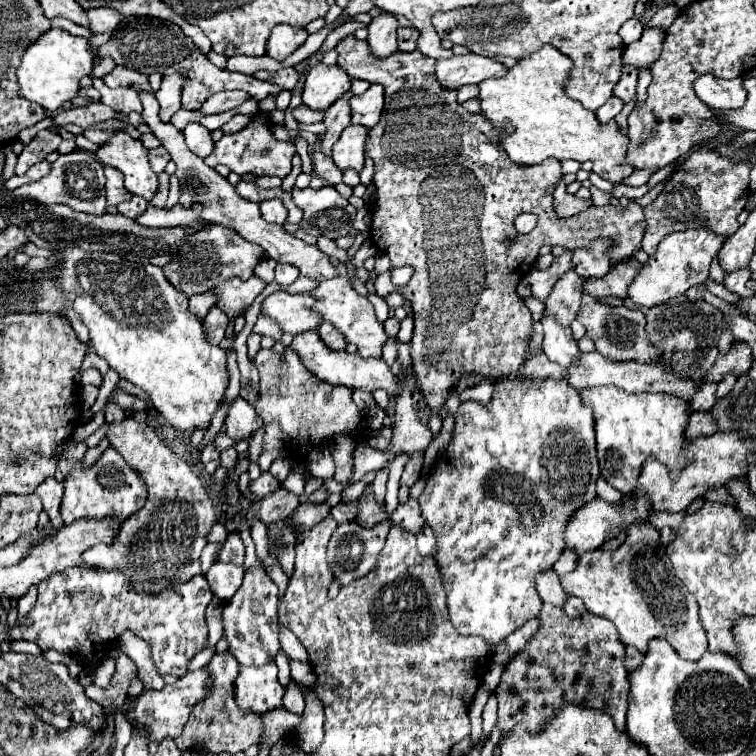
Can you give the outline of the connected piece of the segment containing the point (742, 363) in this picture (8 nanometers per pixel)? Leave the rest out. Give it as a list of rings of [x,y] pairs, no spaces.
[[[733,342],[731,350],[725,356],[719,356],[715,362],[715,368],[709,372],[707,380],[719,382],[727,372],[739,372],[747,374],[751,368],[751,348],[745,342]]]

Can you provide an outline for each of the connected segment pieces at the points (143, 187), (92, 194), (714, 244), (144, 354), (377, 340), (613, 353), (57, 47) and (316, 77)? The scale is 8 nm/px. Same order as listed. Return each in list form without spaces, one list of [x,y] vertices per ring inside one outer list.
[[[119,132],[97,150],[97,158],[125,176],[125,188],[131,194],[143,196],[145,200],[157,194],[157,174],[151,170],[147,148],[141,140]]]
[[[75,150],[71,154],[59,156],[51,164],[51,172],[43,176],[37,182],[23,184],[17,190],[13,190],[15,196],[27,196],[43,204],[67,204],[73,210],[79,212],[93,212],[93,214],[105,214],[105,176],[103,176],[103,164],[97,162],[97,158],[89,152]]]
[[[693,228],[693,230],[673,232],[665,236],[657,252],[649,258],[641,274],[633,280],[633,286],[629,288],[629,298],[639,306],[651,308],[675,296],[681,296],[691,286],[703,284],[709,276],[709,264],[713,256],[719,252],[719,248],[723,246],[723,242],[725,242],[723,238],[717,238],[717,234],[705,228]]]
[[[77,246],[59,250],[59,258],[63,260],[59,276],[55,278],[63,292],[77,294],[73,310],[89,328],[91,346],[97,356],[105,358],[121,378],[143,388],[149,394],[155,410],[159,410],[171,426],[189,432],[193,428],[205,430],[225,394],[229,374],[225,350],[205,340],[201,320],[195,318],[187,308],[187,296],[171,286],[163,270],[153,264],[125,262],[121,256],[115,256],[111,252],[85,252]]]
[[[339,276],[339,278],[331,278],[331,280],[325,280],[325,282],[319,282],[319,286],[315,290],[309,292],[313,298],[315,298],[315,304],[313,304],[313,310],[317,314],[321,314],[327,322],[331,322],[335,326],[335,330],[339,330],[345,338],[345,342],[351,342],[357,346],[357,354],[363,356],[363,358],[371,358],[371,356],[381,356],[381,346],[385,344],[387,340],[387,334],[383,330],[383,324],[375,318],[375,312],[373,312],[373,304],[365,298],[365,296],[359,296],[349,280],[345,276]]]
[[[587,292],[583,294],[581,310],[577,314],[577,320],[587,328],[587,336],[595,342],[595,350],[613,360],[635,360],[641,364],[657,362],[659,350],[651,348],[647,336],[645,336],[645,316],[637,310],[631,310],[627,306],[607,306],[589,296]]]
[[[51,28],[41,34],[35,42],[27,46],[21,56],[21,64],[17,68],[19,78],[19,94],[47,112],[55,112],[63,102],[73,100],[79,92],[79,80],[93,70],[93,56],[89,52],[89,44],[85,38],[71,36],[61,28]]]
[[[317,62],[307,70],[303,86],[303,104],[311,110],[327,110],[337,98],[351,88],[351,78],[341,66]]]

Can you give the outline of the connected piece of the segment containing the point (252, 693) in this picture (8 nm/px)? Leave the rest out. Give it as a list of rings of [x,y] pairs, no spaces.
[[[275,662],[263,666],[239,666],[235,696],[243,710],[255,714],[273,710],[273,706],[281,706],[283,692],[285,688],[277,680]]]

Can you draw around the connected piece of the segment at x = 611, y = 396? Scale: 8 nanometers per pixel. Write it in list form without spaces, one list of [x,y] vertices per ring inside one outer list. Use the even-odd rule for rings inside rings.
[[[599,386],[595,390],[581,390],[581,400],[593,408],[597,458],[603,478],[621,494],[629,494],[637,484],[637,474],[645,458],[683,462],[681,444],[687,440],[683,428],[689,420],[687,402],[677,396],[657,392],[627,394],[615,386]]]

